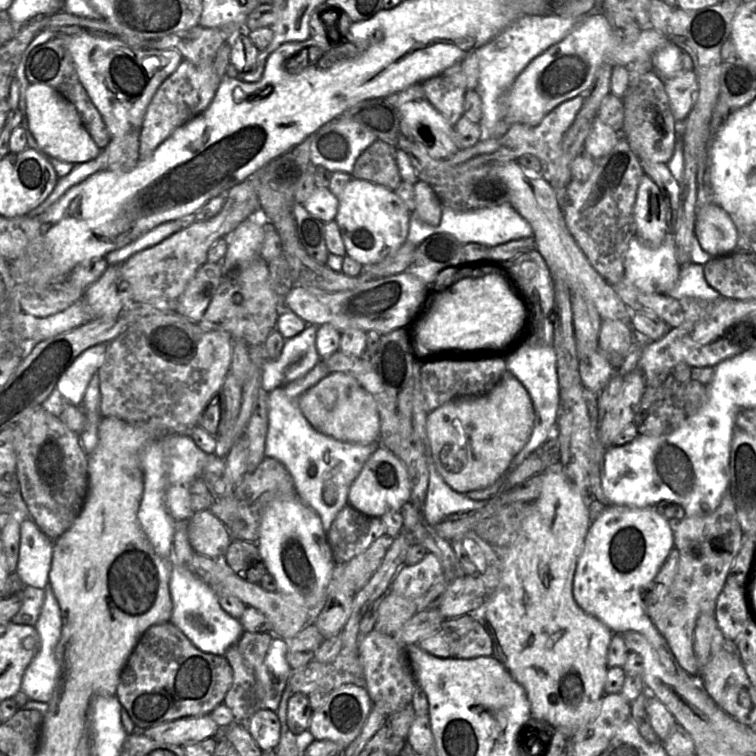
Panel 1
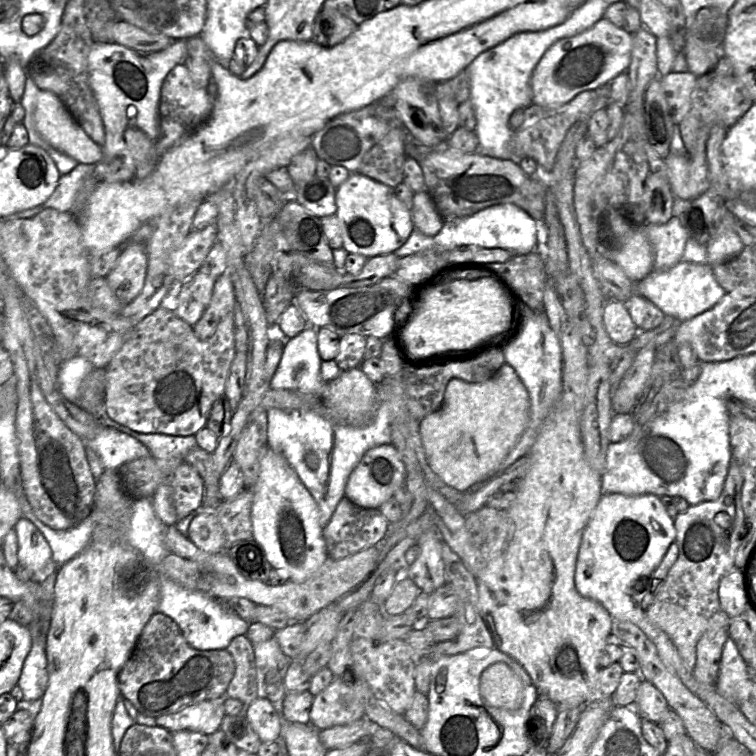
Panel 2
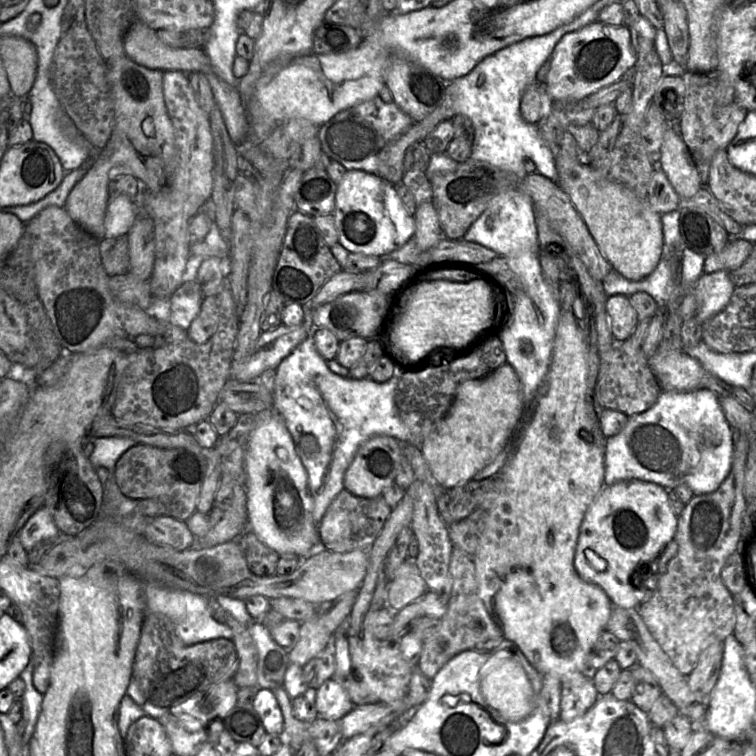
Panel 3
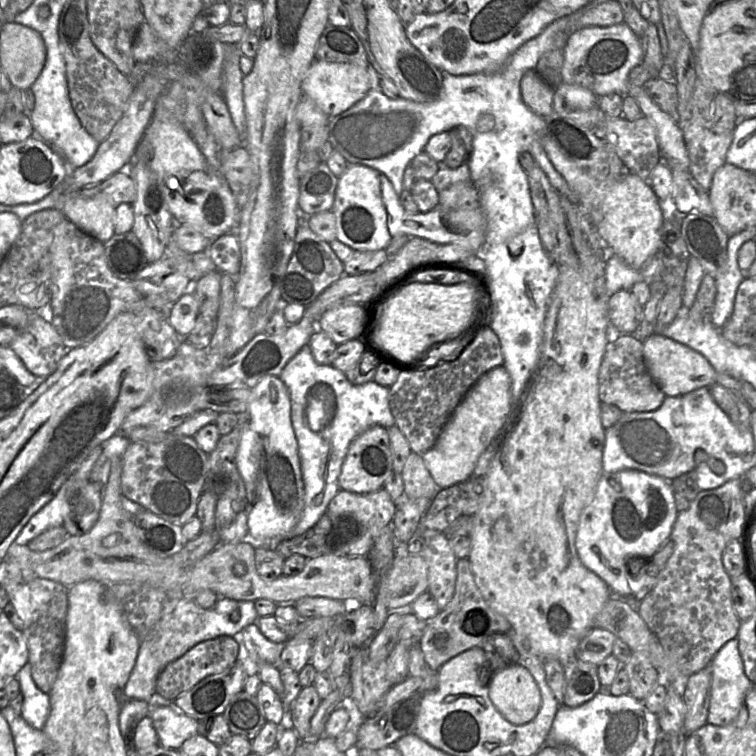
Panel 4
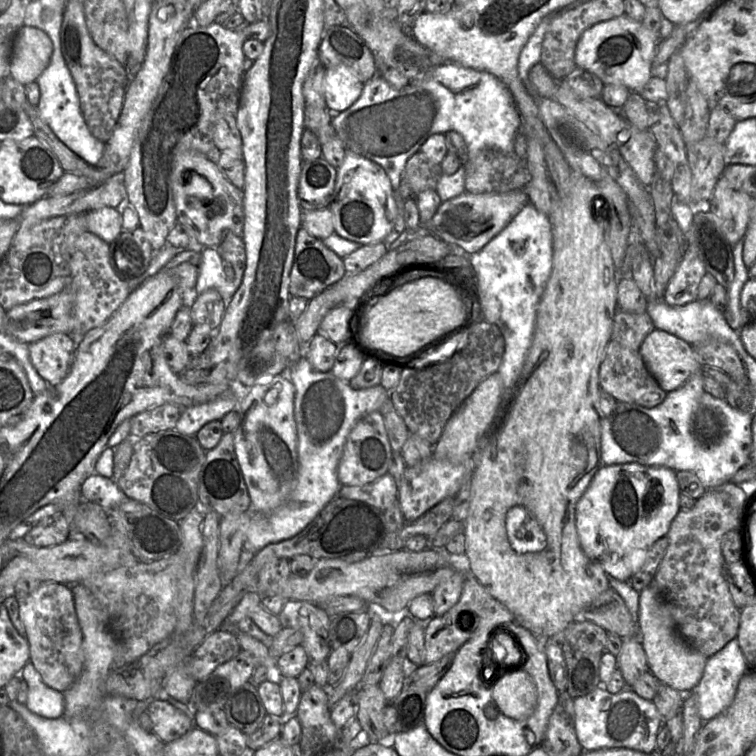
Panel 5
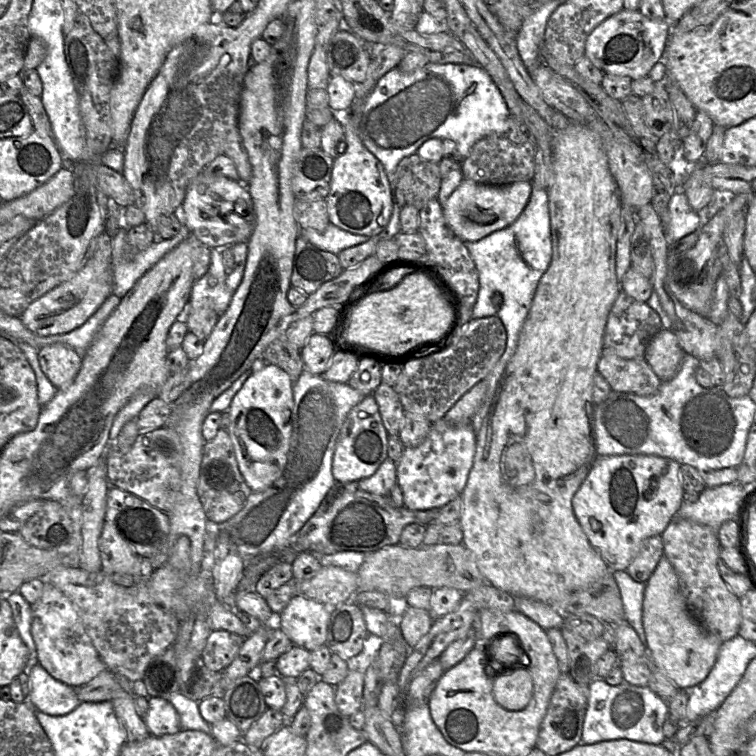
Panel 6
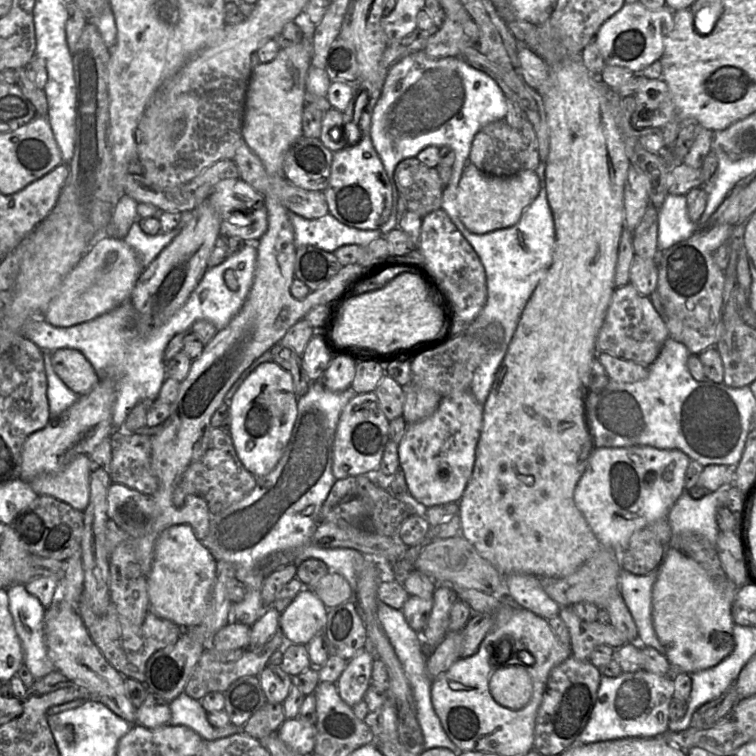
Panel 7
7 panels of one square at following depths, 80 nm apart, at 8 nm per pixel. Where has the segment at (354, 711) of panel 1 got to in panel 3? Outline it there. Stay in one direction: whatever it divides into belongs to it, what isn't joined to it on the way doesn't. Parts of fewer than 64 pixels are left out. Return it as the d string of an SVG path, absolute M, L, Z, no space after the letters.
M333 678L323 682L316 689L317 718L326 720L341 720L354 707L349 694Z

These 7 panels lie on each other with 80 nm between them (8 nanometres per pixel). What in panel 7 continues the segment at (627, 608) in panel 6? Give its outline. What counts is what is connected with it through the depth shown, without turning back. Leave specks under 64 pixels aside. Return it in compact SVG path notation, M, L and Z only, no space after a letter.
M621 570L619 583L620 595L635 621L640 645L658 649L659 639L652 619L652 590L656 578L657 572L638 576Z

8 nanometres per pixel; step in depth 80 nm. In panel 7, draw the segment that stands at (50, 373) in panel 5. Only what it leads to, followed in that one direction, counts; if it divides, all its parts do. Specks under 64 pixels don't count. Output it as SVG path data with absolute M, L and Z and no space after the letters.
M57 349L49 357L55 373L79 396L88 394L100 381L91 363L78 350Z

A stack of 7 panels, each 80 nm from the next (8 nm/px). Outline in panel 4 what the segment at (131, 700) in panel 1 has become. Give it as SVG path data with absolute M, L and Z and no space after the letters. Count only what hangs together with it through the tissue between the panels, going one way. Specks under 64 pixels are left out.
M220 635L215 638L199 642L180 658L169 663L159 674L155 692L162 698L175 704L175 699L190 690L198 682L209 675L220 673L231 667L237 660L239 645L234 637Z

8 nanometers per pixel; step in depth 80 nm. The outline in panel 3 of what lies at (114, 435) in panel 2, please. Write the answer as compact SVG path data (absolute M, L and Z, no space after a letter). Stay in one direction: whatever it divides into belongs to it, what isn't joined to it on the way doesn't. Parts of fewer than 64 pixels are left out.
M103 437L92 441L91 465L95 470L101 466L108 471L115 471L119 458L132 446L135 441L125 437Z

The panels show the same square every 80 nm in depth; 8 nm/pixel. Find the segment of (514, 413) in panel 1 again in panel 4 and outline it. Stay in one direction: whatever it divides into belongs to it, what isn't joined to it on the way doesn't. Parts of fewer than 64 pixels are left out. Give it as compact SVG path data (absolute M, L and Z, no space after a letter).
M497 366L467 391L457 405L434 446L421 457L434 482L440 489L461 483L471 477L481 454L491 446L494 434L503 424L514 401L511 395L511 378L503 366Z

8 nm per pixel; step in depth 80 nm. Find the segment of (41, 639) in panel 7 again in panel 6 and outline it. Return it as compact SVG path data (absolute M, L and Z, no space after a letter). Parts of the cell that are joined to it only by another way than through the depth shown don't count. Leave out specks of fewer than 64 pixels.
M18 590L5 594L12 610L16 628L28 648L26 669L30 669L33 665L38 664L36 647L31 635L32 606Z

